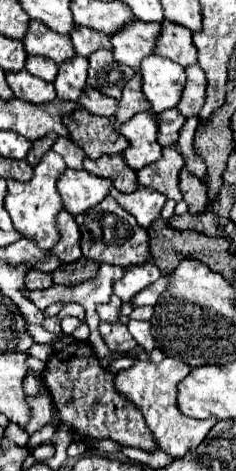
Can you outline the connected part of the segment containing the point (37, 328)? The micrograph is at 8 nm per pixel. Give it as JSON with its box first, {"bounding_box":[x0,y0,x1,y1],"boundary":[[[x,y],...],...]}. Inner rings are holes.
{"bounding_box":[27,323,59,344],"boundary":[[[27,323],[27,327],[28,332],[37,344],[49,344],[51,340],[59,337],[59,334],[50,333],[40,325]]]}

